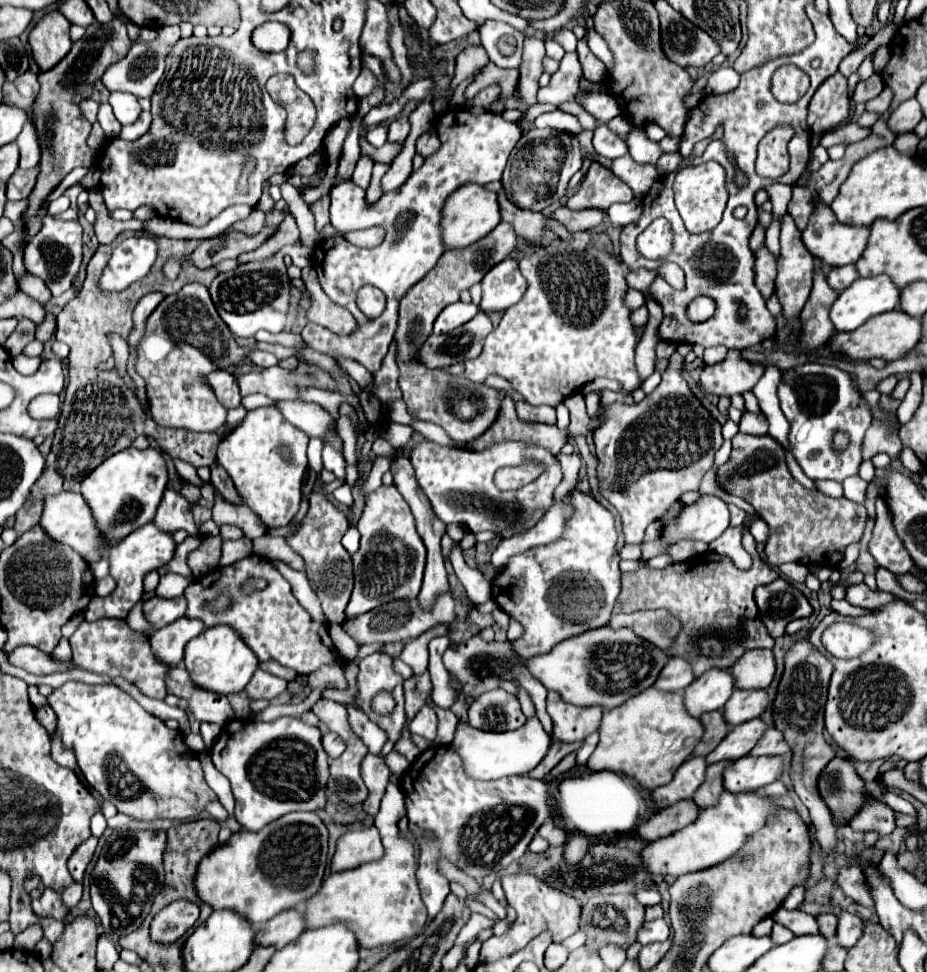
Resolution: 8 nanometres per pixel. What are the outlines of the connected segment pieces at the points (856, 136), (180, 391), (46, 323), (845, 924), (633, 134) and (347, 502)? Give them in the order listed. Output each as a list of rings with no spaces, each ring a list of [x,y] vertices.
[[[848,123],[848,125],[842,125],[842,127],[834,129],[834,131],[828,131],[828,133],[822,137],[820,145],[824,145],[826,149],[832,147],[832,145],[838,145],[838,143],[850,145],[850,143],[854,143],[854,141],[864,139],[866,135],[868,135],[868,129],[862,129],[862,127],[858,127],[856,123]]]
[[[188,283],[164,301],[148,317],[146,333],[138,345],[136,371],[144,377],[152,419],[162,427],[182,427],[190,431],[216,431],[226,423],[226,409],[214,397],[214,391],[202,381],[202,375],[240,365],[252,349],[236,343],[234,335],[220,319],[208,287]]]
[[[46,313],[44,321],[36,327],[36,339],[38,339],[38,341],[42,341],[42,343],[50,341],[50,339],[53,338],[55,327],[56,317],[54,317],[52,313]]]
[[[840,911],[838,913],[836,943],[844,949],[850,949],[856,945],[860,935],[862,935],[862,919],[858,915],[850,915],[848,911]]]
[[[632,129],[632,131],[630,131],[628,147],[630,147],[632,159],[634,159],[638,165],[656,163],[658,157],[662,155],[660,147],[646,137],[646,131],[644,131],[644,129]]]
[[[346,483],[345,485],[336,489],[333,492],[333,497],[335,501],[339,504],[350,507],[353,504],[353,496],[352,496],[353,487],[354,485],[349,485],[348,483]]]

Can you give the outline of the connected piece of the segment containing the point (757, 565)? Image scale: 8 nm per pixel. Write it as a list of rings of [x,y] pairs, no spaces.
[[[750,531],[742,533],[742,547],[754,559],[750,571],[740,571],[734,567],[732,559],[706,551],[694,559],[672,563],[666,569],[642,567],[632,573],[622,573],[620,577],[622,593],[618,601],[622,603],[622,611],[664,607],[674,617],[678,617],[682,631],[678,631],[674,647],[668,647],[664,653],[668,657],[686,659],[692,665],[696,677],[714,667],[730,669],[750,649],[774,647],[774,639],[760,621],[758,607],[754,603],[754,589],[758,585],[768,585],[778,577],[778,573],[762,561]]]

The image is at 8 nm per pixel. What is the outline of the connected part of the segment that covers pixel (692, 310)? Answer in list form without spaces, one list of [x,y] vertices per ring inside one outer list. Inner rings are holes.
[[[696,297],[688,309],[686,309],[686,315],[692,323],[702,323],[706,319],[710,319],[716,311],[716,303],[710,299],[710,297]]]

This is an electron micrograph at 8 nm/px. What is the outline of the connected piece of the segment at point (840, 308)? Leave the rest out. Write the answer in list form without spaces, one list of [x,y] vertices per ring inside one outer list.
[[[886,277],[856,279],[830,307],[830,321],[838,331],[854,331],[868,317],[898,307],[900,289]]]

